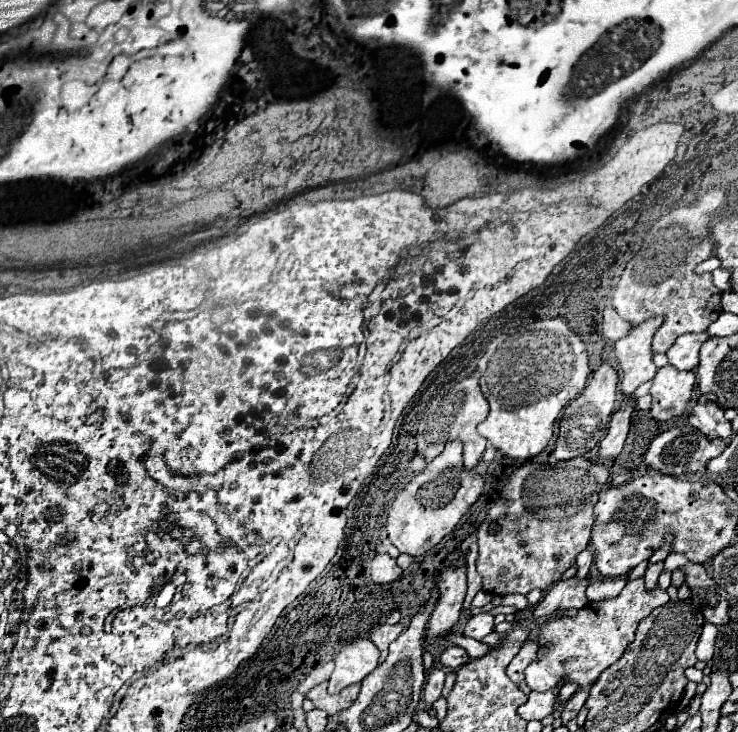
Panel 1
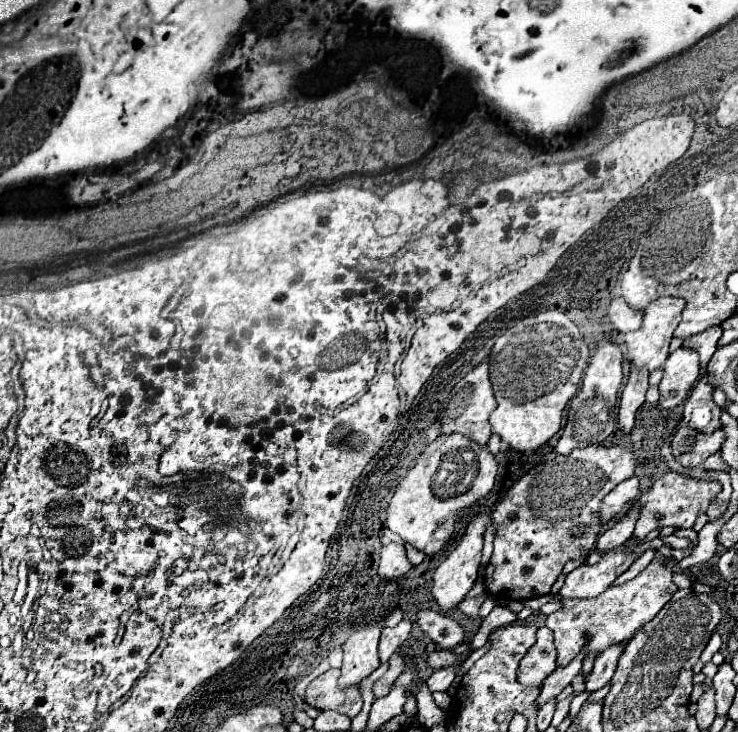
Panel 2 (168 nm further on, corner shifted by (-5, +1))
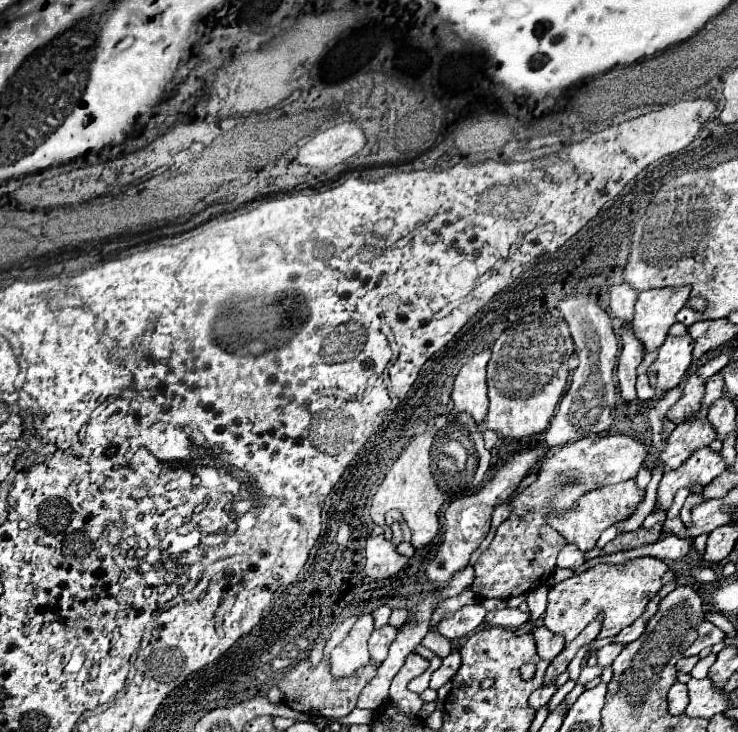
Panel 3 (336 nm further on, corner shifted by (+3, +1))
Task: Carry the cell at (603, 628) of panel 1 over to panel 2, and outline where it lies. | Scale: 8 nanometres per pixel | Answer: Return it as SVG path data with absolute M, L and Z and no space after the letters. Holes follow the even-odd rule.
M655 557L635 579L623 585L613 585L607 591L603 591L599 597L591 597L591 599L561 597L559 599L561 609L547 617L547 627L553 629L555 633L557 665L565 667L571 659L579 655L583 647L587 647L587 653L589 651L599 653L605 647L629 641L637 633L637 629L649 623L677 591L677 585L671 581L671 575L673 569L669 561L665 561L663 557Z

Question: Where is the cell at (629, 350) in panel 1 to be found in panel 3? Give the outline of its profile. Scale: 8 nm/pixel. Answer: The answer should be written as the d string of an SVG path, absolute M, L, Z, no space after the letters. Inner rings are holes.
M661 287L639 293L631 329L633 335L637 335L637 339L643 343L645 353L653 353L663 345L669 327L675 323L677 311L689 297L689 291L689 287Z

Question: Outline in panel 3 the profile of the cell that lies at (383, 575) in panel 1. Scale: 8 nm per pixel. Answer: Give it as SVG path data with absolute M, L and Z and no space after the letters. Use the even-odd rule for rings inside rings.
M393 523L393 541L387 541L383 535L367 539L365 545L365 573L373 579L387 579L399 573L407 565L407 557L395 553L397 543L401 543L399 523Z

